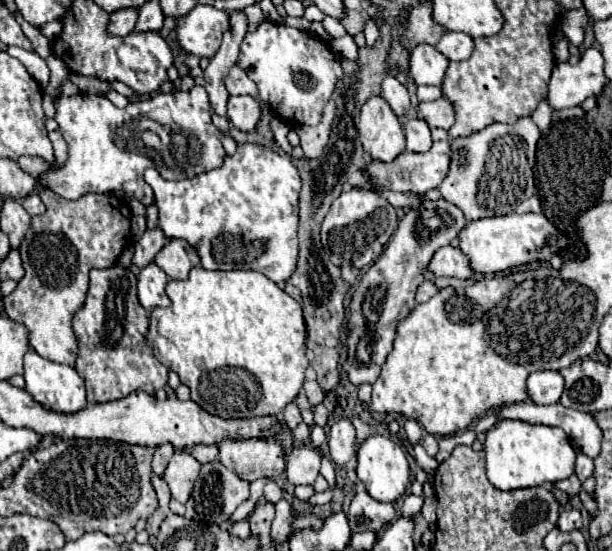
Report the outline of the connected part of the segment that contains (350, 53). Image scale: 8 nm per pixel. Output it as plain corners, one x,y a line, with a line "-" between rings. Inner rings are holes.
344,35
340,39
334,39
332,51
336,51
336,55
344,57
344,59
356,59
356,55
358,55
358,47
356,47
352,35

